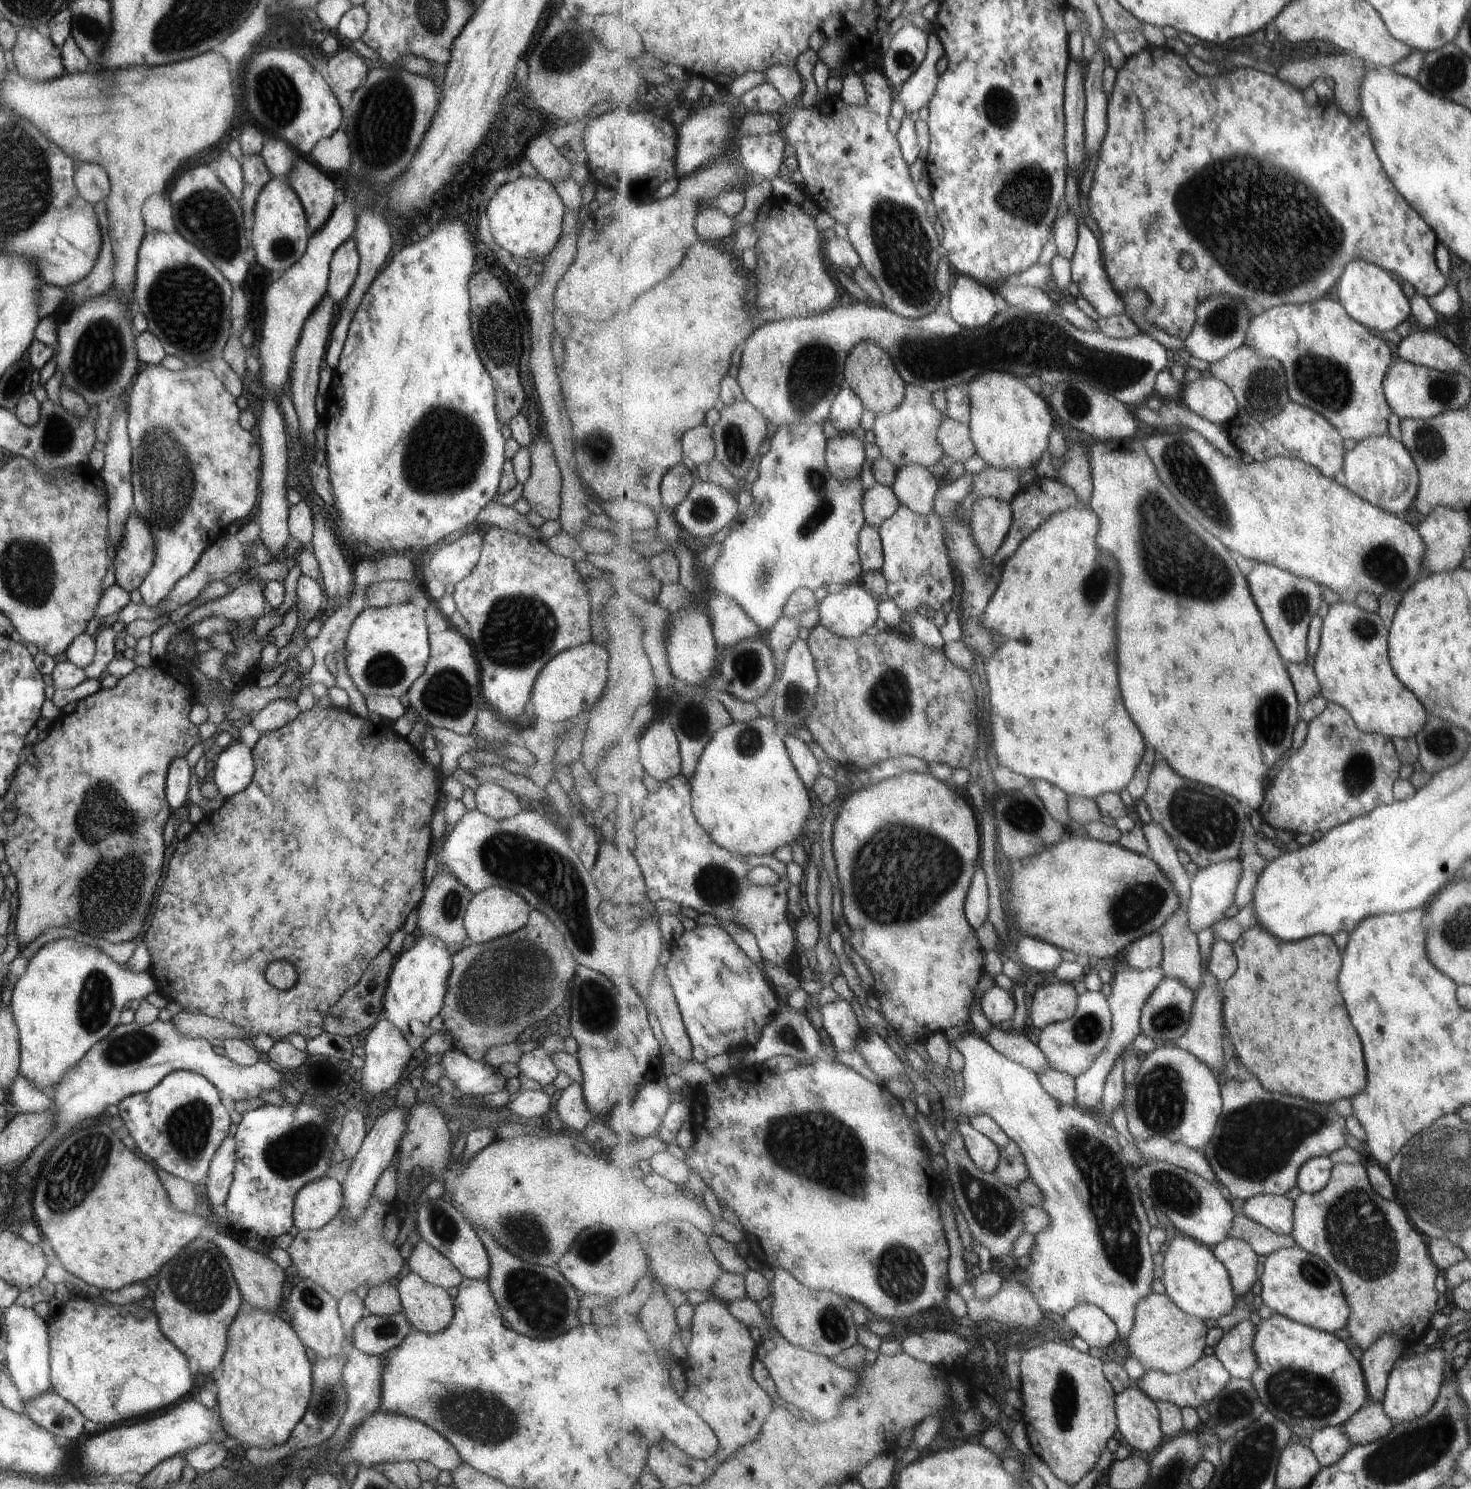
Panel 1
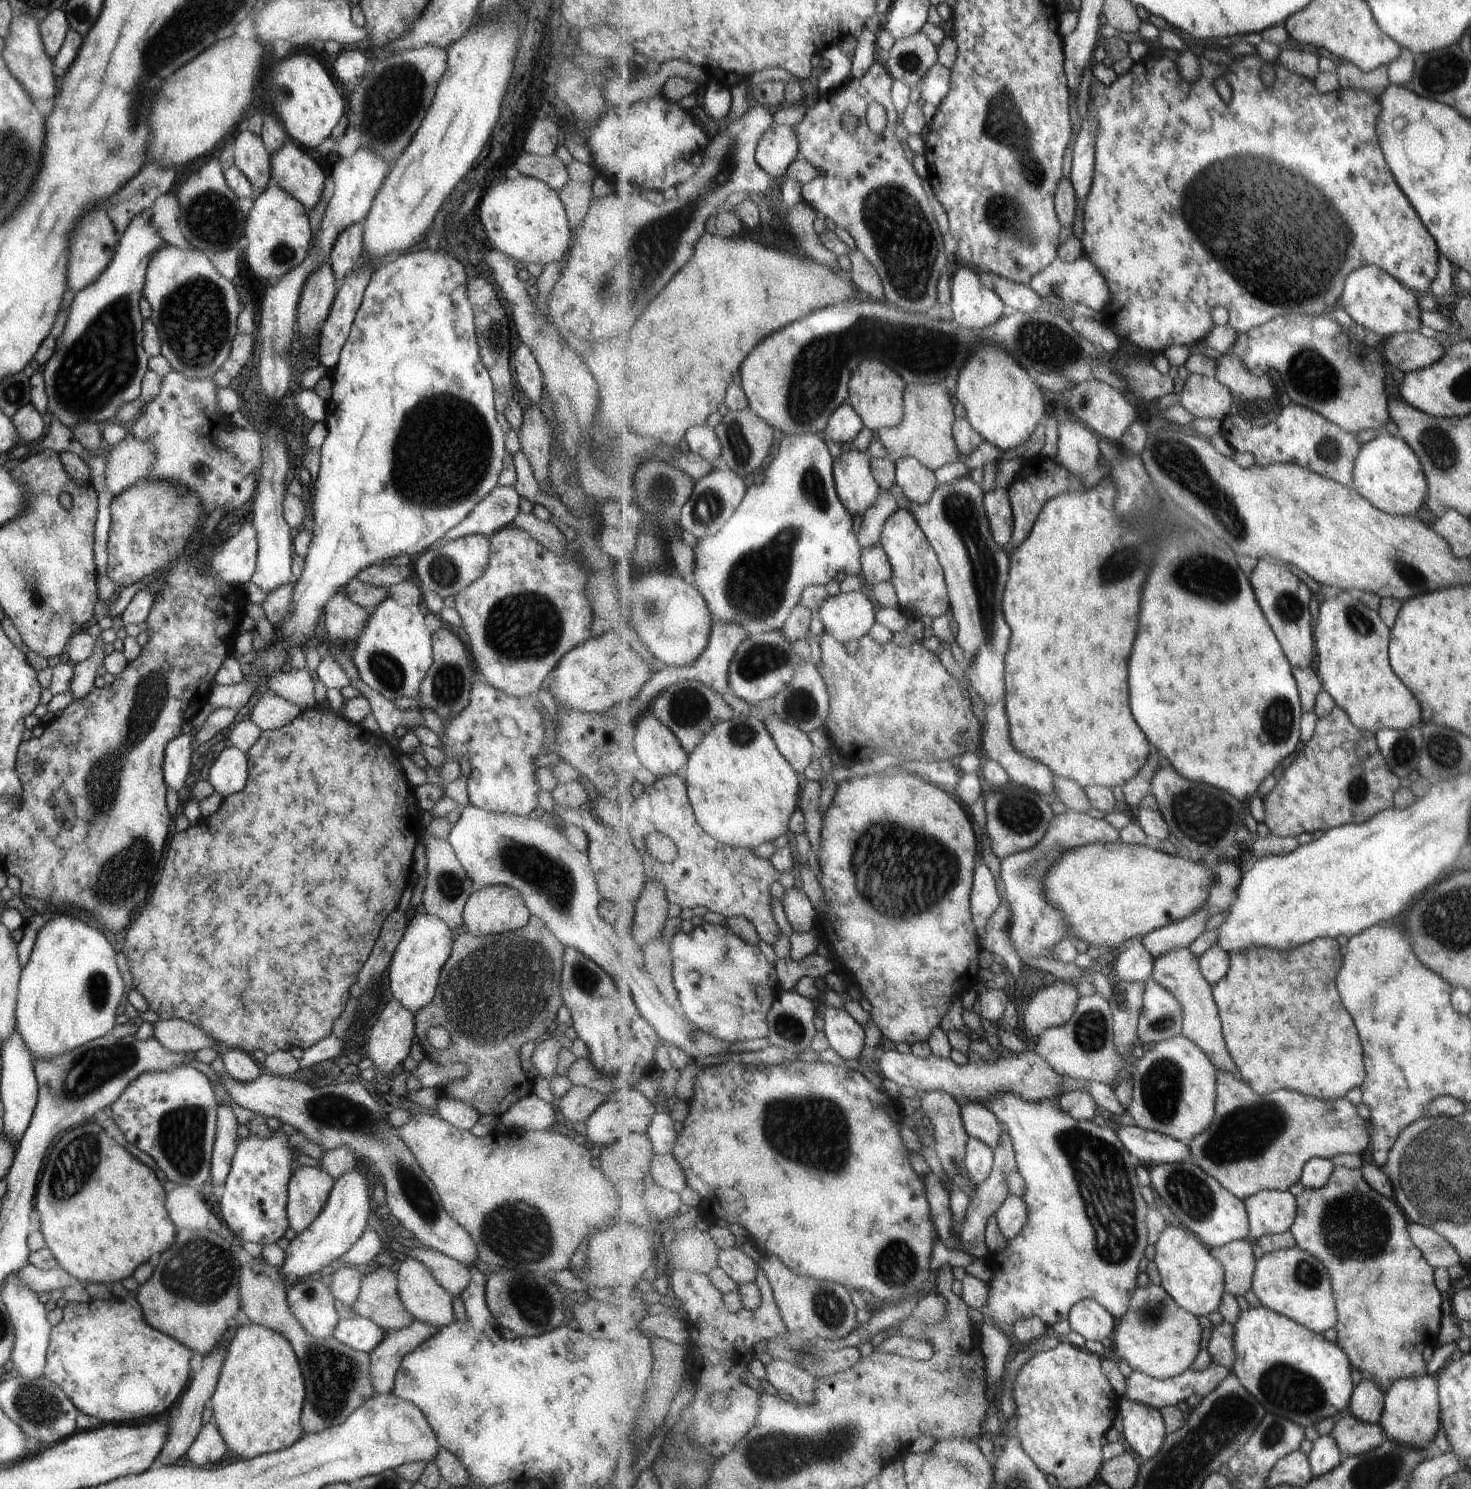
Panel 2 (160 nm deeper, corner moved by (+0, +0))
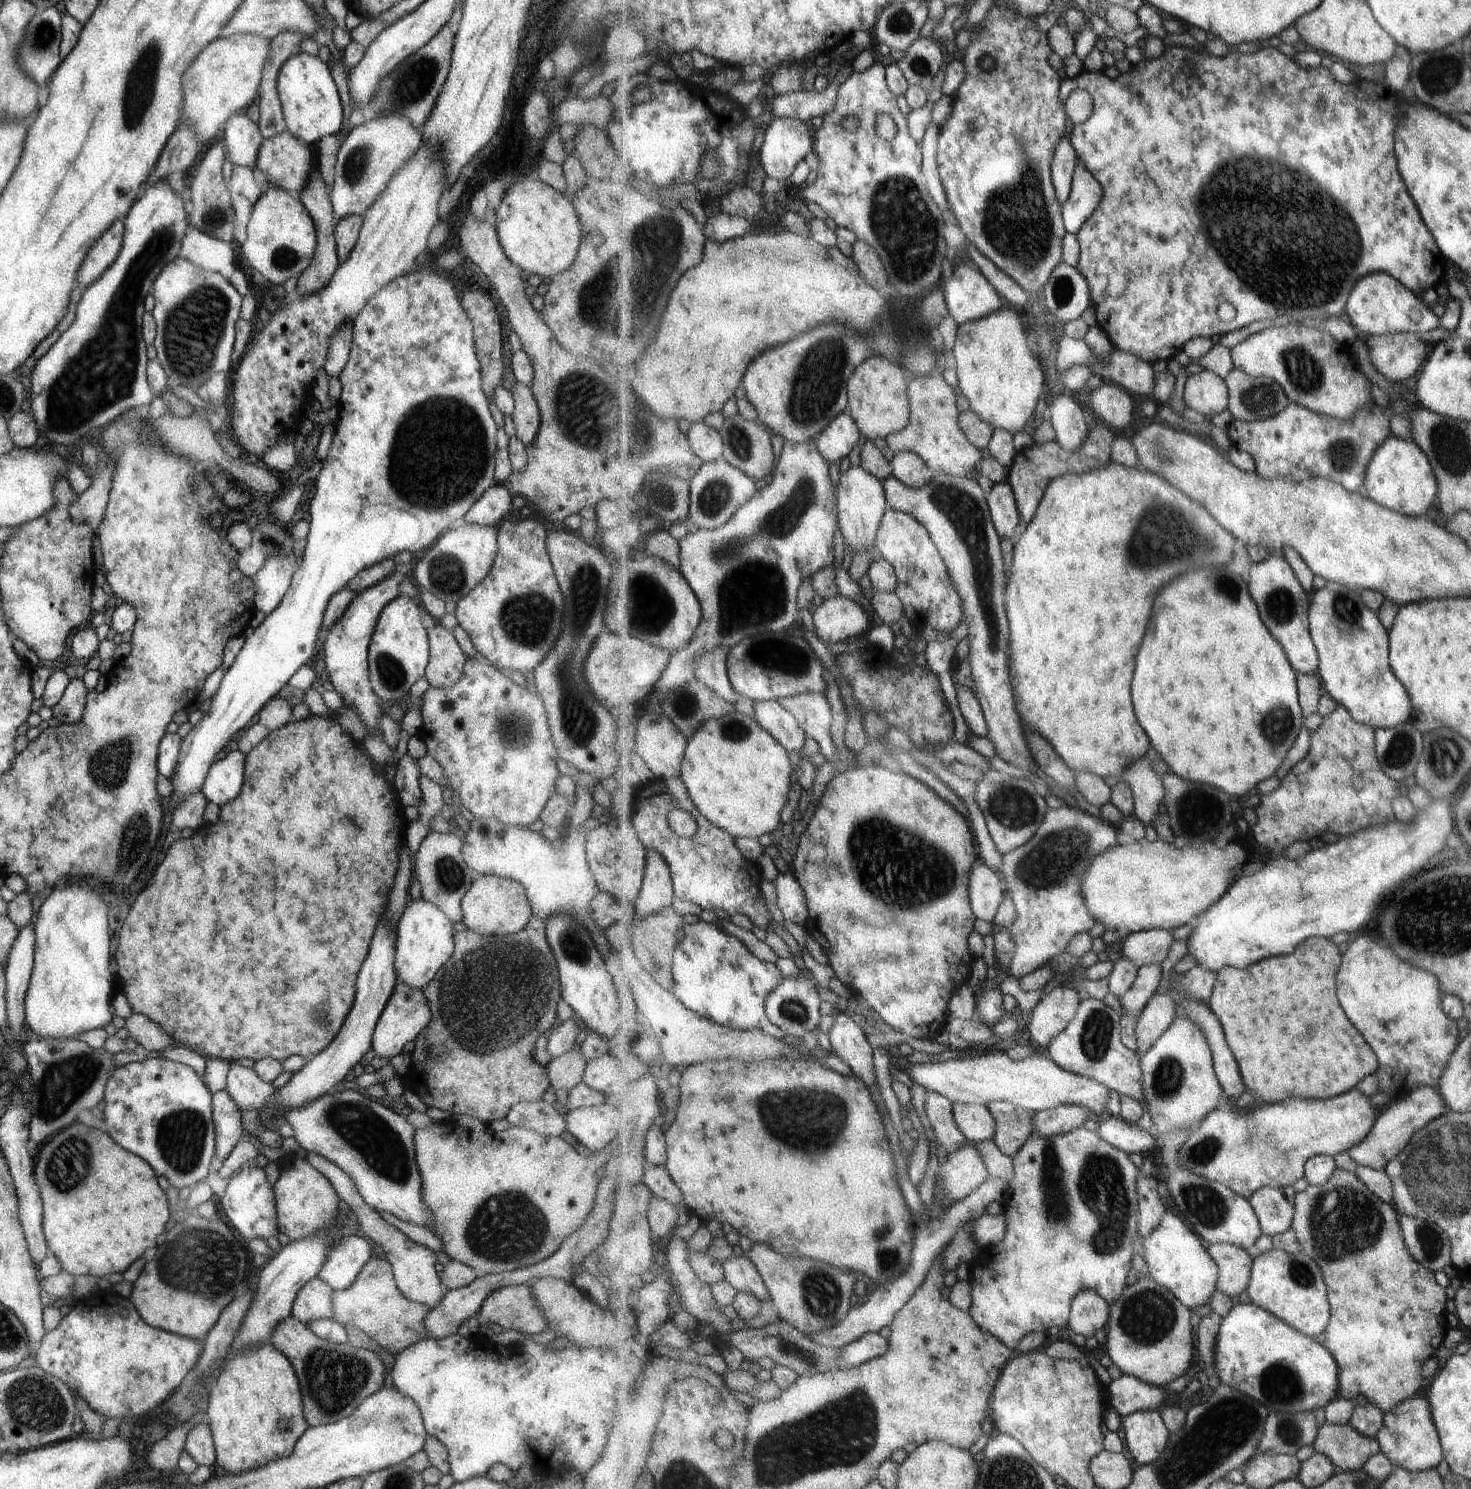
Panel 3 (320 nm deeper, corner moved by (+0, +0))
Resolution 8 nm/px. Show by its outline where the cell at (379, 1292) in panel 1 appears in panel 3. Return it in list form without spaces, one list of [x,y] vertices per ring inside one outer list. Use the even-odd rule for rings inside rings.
[[[380,1256],[369,1257],[347,1288],[332,1291],[330,1304],[331,1319],[350,1331],[362,1330],[377,1346],[393,1356],[410,1344],[427,1338],[423,1321],[430,1308],[405,1298],[398,1291],[390,1264]]]

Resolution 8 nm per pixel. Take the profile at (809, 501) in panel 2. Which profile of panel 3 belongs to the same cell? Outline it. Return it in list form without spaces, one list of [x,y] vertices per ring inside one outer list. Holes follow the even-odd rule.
[[[784,441],[776,470],[767,486],[735,513],[727,524],[716,529],[691,529],[679,540],[680,571],[692,585],[704,610],[703,619],[689,642],[677,649],[657,684],[657,694],[664,694],[696,678],[696,667],[706,656],[723,653],[744,638],[758,633],[795,630],[799,623],[798,595],[807,579],[822,568],[835,566],[836,538],[842,534],[838,521],[837,491],[830,479],[830,466],[817,448],[816,441],[793,444]]]

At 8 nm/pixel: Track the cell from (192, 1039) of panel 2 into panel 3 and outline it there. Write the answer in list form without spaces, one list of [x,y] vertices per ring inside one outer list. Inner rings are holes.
[[[130,1013],[124,1018],[124,1027],[127,1036],[131,1036],[139,1046],[143,1046],[145,1051],[160,1051],[177,1044],[161,1030],[158,1024],[142,1014]]]

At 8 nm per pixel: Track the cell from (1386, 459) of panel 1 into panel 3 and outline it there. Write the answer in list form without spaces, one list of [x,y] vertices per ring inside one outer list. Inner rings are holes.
[[[1391,435],[1372,458],[1366,475],[1368,496],[1405,516],[1421,516],[1435,496],[1435,476],[1425,452],[1413,440]]]

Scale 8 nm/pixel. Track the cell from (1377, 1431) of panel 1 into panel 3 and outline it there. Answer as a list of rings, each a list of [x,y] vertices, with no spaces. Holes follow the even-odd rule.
[[[1325,1422],[1320,1428],[1313,1448],[1314,1453],[1321,1453],[1329,1458],[1338,1473],[1359,1471],[1372,1456],[1381,1453],[1380,1442],[1376,1438],[1366,1437],[1350,1424],[1334,1425],[1329,1422]]]

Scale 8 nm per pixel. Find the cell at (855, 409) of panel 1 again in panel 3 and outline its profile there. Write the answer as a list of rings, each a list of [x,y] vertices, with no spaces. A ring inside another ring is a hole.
[[[849,412],[841,413],[815,440],[830,468],[837,467],[843,458],[849,458],[855,445],[863,437],[856,420]]]

